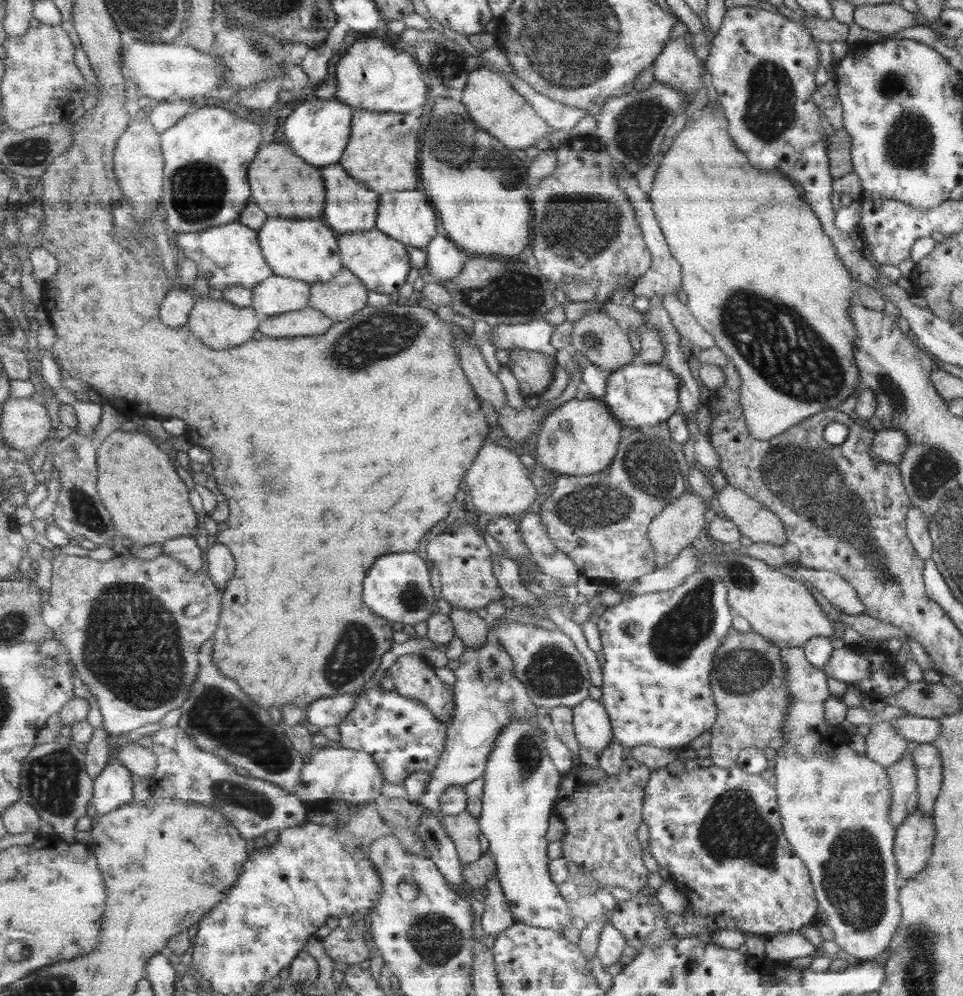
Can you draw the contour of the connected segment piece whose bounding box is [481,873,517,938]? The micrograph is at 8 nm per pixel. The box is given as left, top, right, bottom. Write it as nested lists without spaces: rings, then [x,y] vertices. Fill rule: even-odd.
[[[498,873],[492,875],[492,879],[487,886],[489,892],[486,894],[486,900],[484,901],[485,911],[481,918],[481,924],[485,932],[492,934],[494,938],[498,938],[500,933],[514,925],[517,920]]]

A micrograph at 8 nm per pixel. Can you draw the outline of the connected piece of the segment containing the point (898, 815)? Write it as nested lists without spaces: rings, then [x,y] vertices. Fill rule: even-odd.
[[[901,758],[886,768],[890,778],[890,824],[896,829],[906,820],[906,816],[914,814],[918,806],[918,778],[916,766],[911,758]]]

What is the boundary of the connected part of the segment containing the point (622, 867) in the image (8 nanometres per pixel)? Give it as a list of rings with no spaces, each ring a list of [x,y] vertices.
[[[634,757],[626,759],[622,771],[616,775],[611,775],[601,766],[595,769],[583,763],[576,765],[568,775],[563,775],[561,793],[555,809],[555,814],[567,827],[567,833],[562,840],[565,858],[576,863],[580,873],[590,874],[606,888],[611,890],[619,886],[627,889],[633,896],[648,886],[651,873],[646,865],[646,851],[638,834],[645,822],[645,799],[652,773],[652,767]]]

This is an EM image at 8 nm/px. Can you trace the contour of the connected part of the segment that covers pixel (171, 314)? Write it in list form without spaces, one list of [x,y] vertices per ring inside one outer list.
[[[179,285],[169,292],[160,315],[168,326],[182,328],[189,324],[191,312],[198,299],[192,288]]]

